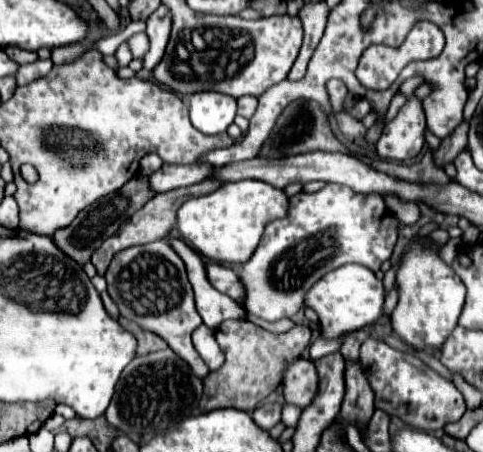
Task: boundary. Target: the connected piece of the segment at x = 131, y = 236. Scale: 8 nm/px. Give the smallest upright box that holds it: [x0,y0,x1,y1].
[91,179,221,275]

